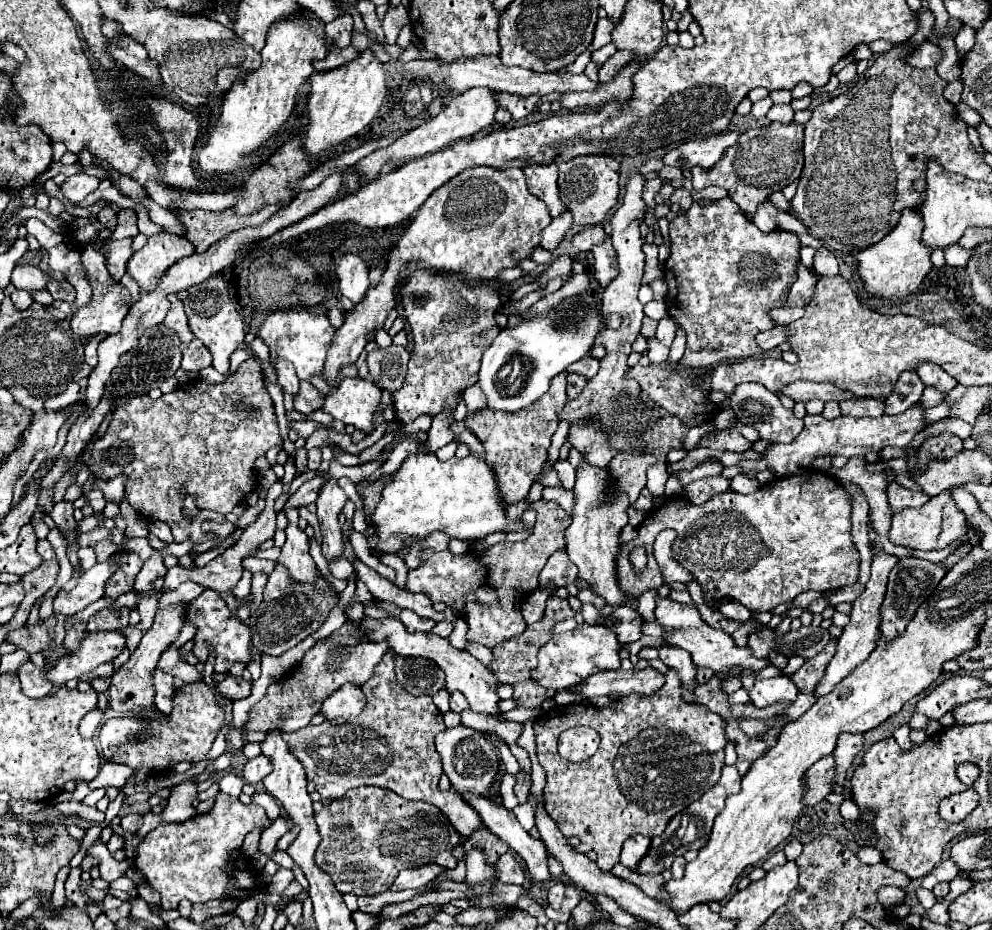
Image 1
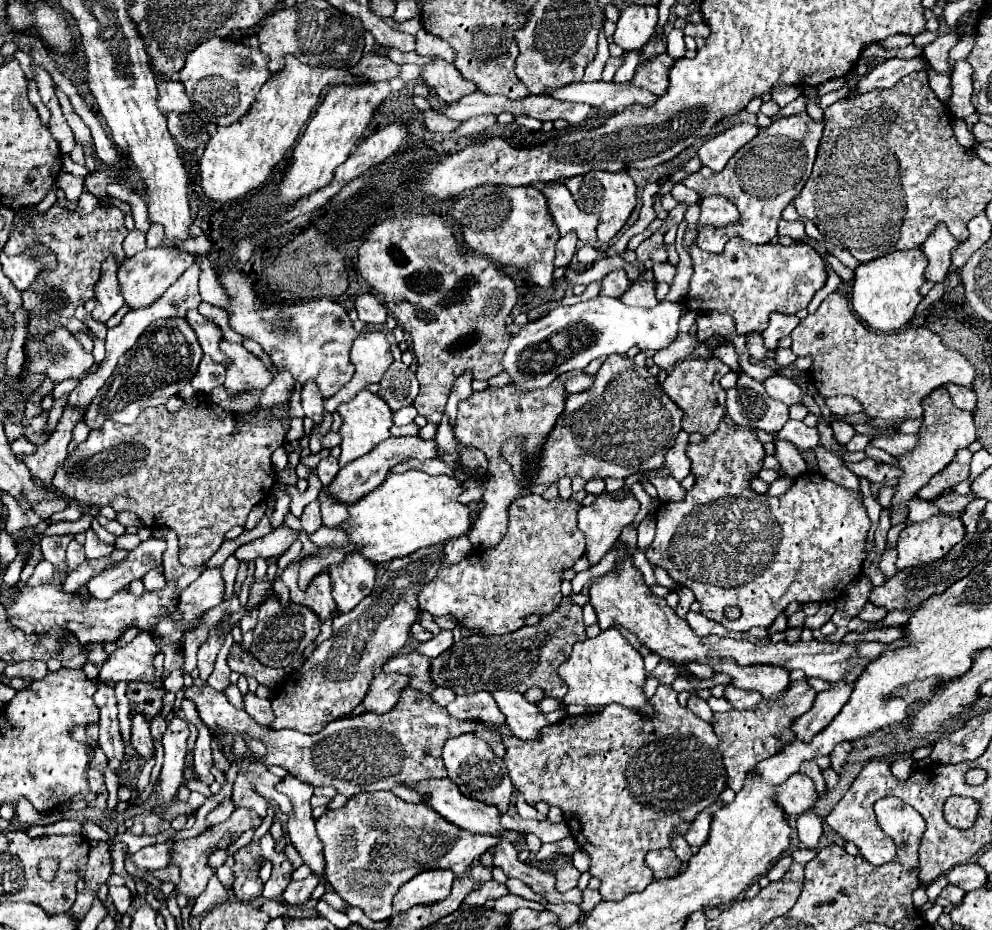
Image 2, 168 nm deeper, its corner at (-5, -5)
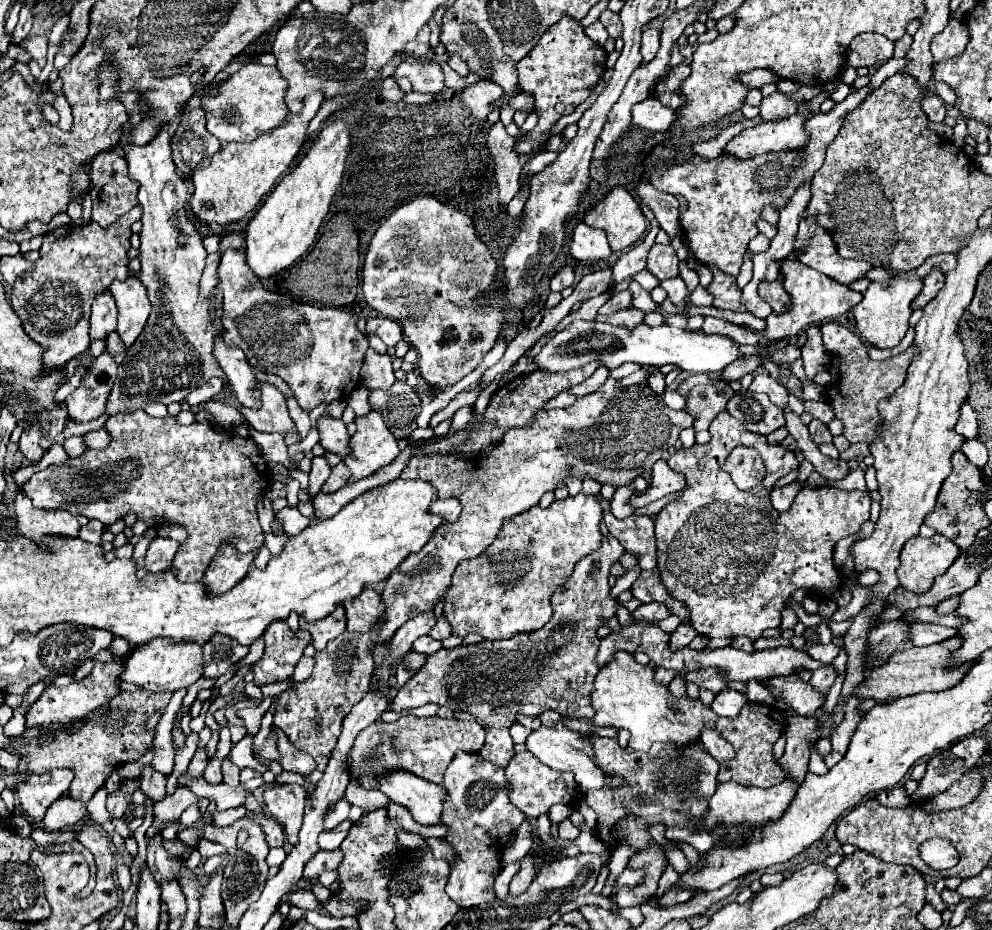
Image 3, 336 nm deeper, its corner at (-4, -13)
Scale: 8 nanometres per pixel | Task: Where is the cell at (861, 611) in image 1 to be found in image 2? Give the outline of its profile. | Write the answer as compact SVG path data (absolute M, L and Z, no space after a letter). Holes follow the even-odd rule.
M840 682L840 684L832 684L830 690L820 692L816 696L814 706L804 714L798 716L792 722L792 732L798 740L810 740L812 736L816 736L816 732L822 732L824 726L828 726L834 716L842 710L842 706L848 702L852 694L852 686Z

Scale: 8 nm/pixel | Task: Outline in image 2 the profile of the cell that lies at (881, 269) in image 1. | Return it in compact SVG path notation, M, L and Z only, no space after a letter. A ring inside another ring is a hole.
M908 250L908 252L892 252L890 256L876 258L872 262L860 264L854 274L854 292L852 292L852 306L856 314L874 330L880 332L896 332L908 324L914 316L916 306L920 304L920 286L924 284L924 268L926 256L922 250Z

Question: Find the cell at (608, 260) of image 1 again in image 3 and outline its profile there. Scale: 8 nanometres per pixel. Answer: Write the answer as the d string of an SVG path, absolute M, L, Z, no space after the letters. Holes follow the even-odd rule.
M629 290L615 292L615 294L599 308L599 314L611 314L611 312L617 312L617 310L623 310L623 308L629 308L629 306L631 306L631 292L629 292Z

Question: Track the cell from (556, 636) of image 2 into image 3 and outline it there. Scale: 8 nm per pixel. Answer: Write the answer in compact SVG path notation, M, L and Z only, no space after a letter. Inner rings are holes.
M611 534L603 536L601 546L591 552L589 556L583 556L579 564L575 564L571 576L567 578L567 584L559 588L559 592L553 594L553 618L539 630L529 634L517 634L507 640L495 640L495 642L479 642L471 646L455 646L451 650L441 648L439 652L429 656L429 662L425 668L421 668L409 682L405 682L403 688L395 694L391 700L391 712L405 712L409 708L423 706L427 702L435 702L439 706L447 706L451 710L463 710L471 716L479 718L487 726L487 738L479 754L493 762L495 766L507 766L513 758L513 740L509 736L509 726L515 722L515 714L525 716L539 716L545 710L555 710L563 716L575 716L575 718L587 718L591 720L593 708L589 704L587 692L591 692L591 680L595 678L595 672L599 672L599 666L595 662L599 652L599 638L595 630L601 626L601 618L615 616L617 600L609 596L609 584L607 576L611 566L623 556L625 548L615 540Z

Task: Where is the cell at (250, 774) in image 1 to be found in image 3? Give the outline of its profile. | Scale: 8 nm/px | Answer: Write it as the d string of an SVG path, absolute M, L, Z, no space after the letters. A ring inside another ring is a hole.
M299 784L271 786L263 792L265 810L283 826L283 832L291 844L297 844L297 834L303 822L305 794L305 788Z

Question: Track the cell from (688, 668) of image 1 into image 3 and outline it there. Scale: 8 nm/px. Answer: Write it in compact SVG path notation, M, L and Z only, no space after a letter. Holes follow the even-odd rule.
M711 726L703 728L703 732L701 732L701 742L703 742L703 746L707 748L707 752L709 752L717 762L735 756L733 746L721 736L721 732L719 732L717 728L711 728Z

